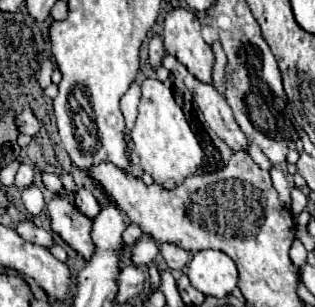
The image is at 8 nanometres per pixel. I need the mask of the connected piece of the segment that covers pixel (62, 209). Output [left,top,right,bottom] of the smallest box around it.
[48,195,94,259]

